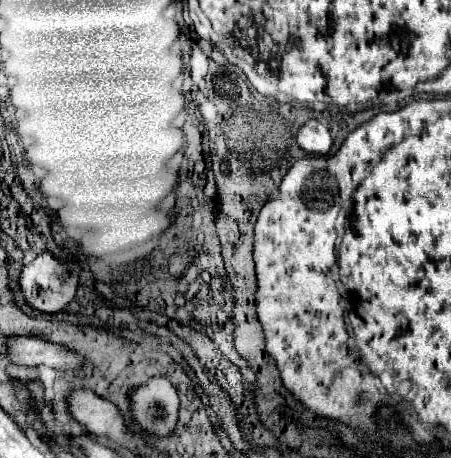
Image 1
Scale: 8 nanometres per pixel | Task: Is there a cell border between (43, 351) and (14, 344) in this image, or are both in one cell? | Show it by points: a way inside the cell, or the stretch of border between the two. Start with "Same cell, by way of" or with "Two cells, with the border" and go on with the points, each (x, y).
Same cell, by way of (29, 347)

